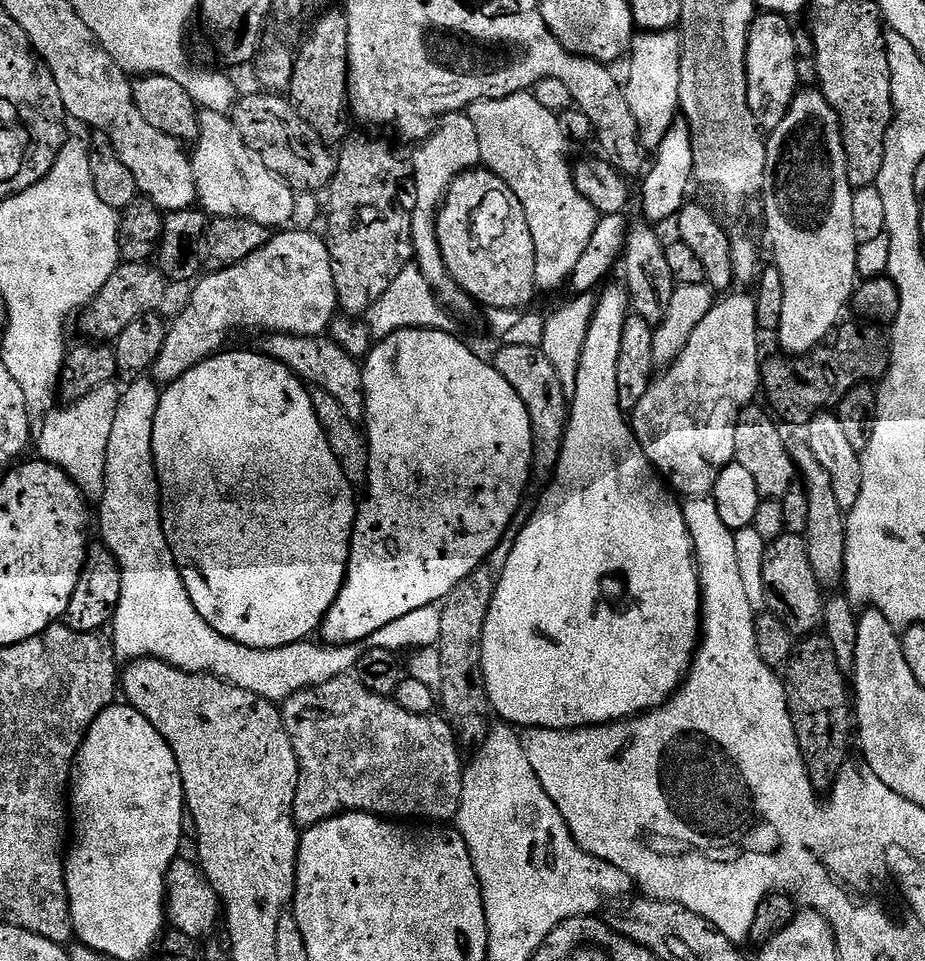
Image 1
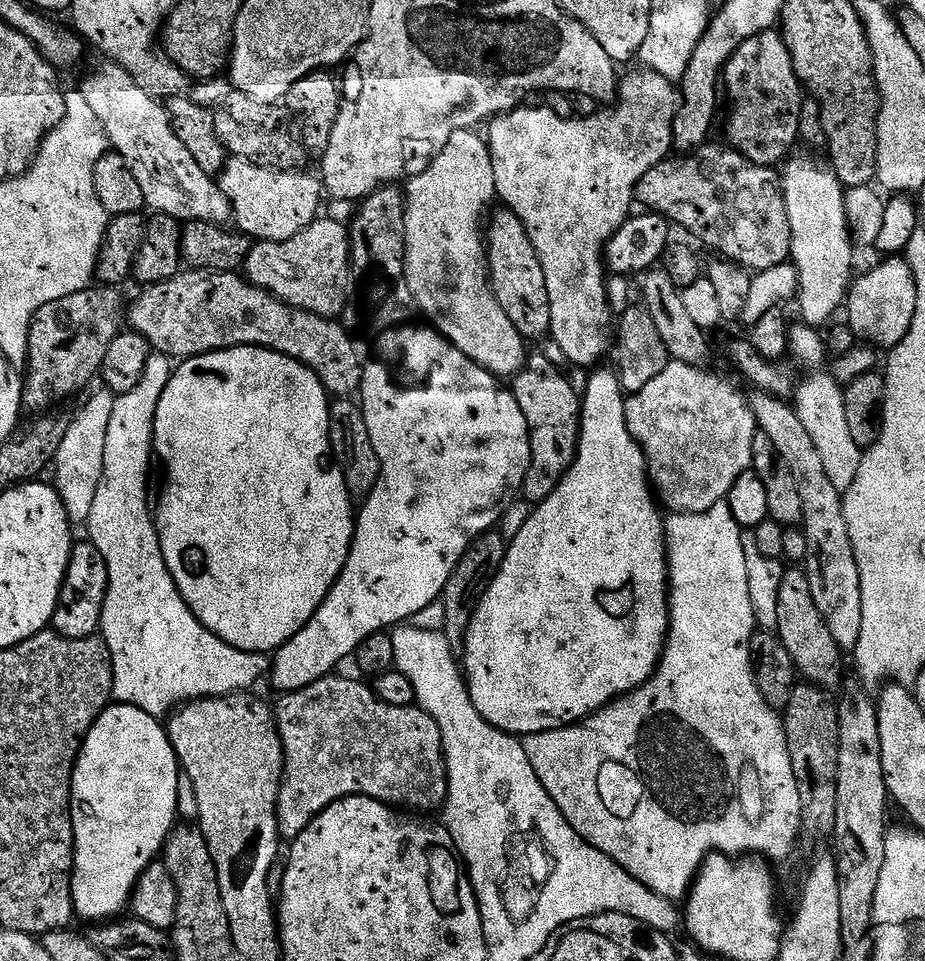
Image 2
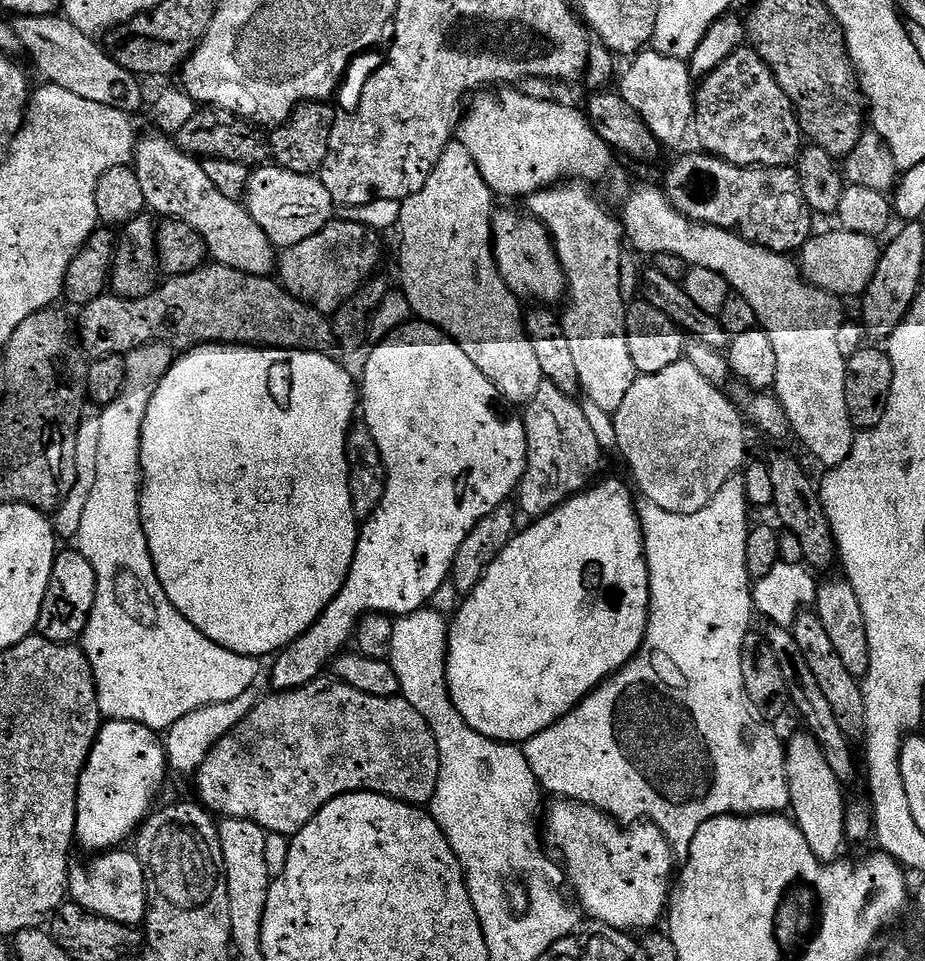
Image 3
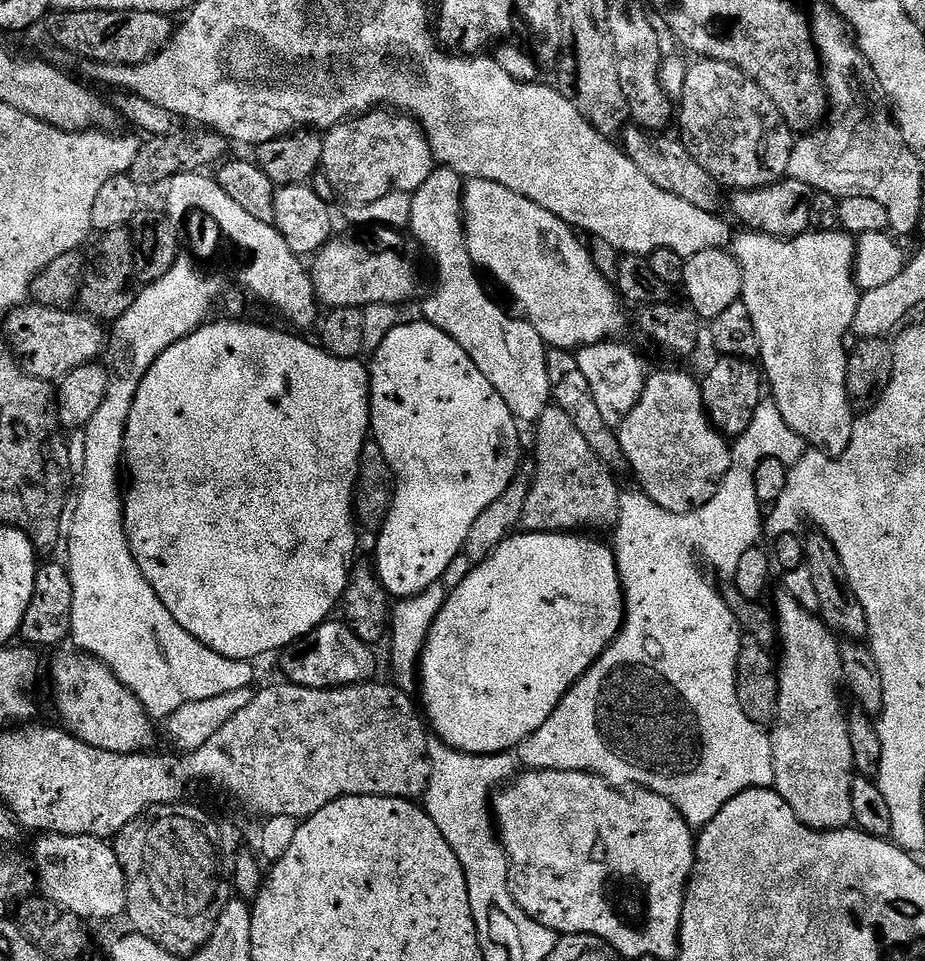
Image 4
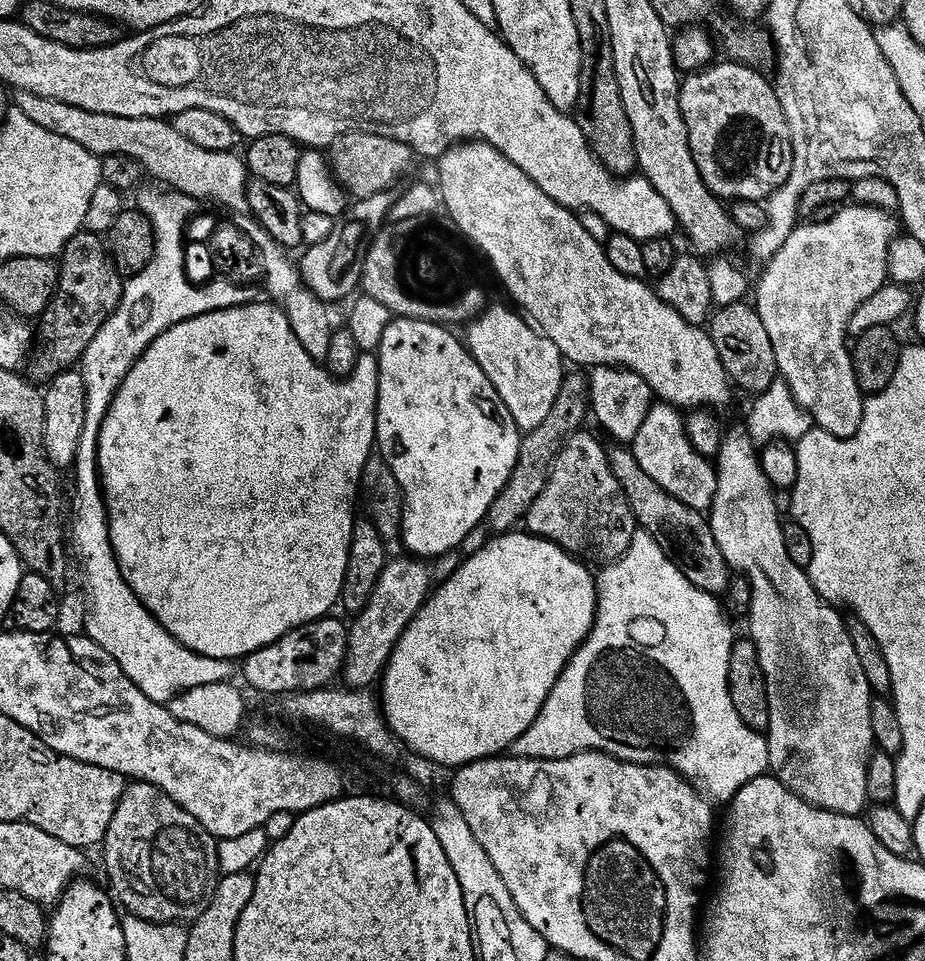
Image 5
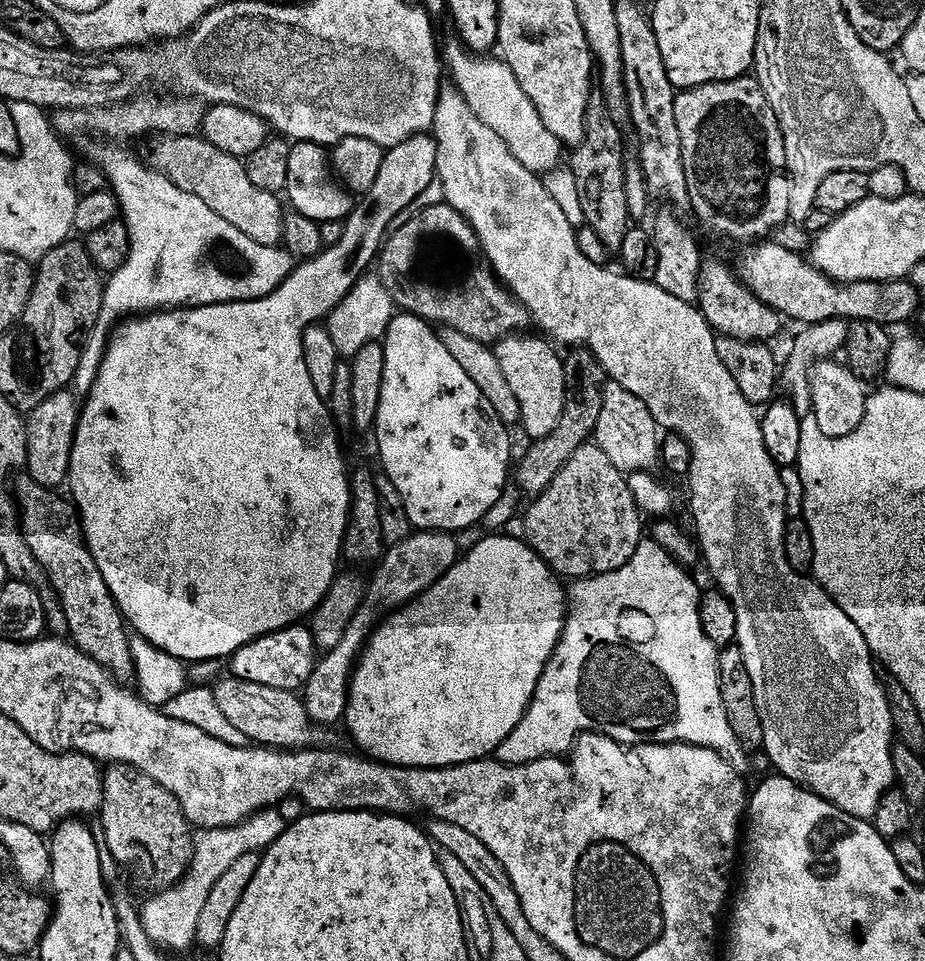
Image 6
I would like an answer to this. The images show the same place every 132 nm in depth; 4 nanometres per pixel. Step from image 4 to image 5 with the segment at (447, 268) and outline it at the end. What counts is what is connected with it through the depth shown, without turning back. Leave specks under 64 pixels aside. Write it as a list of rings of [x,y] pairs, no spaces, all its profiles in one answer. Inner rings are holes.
[[[491,308],[467,325],[466,347],[478,366],[482,366],[486,378],[490,378],[494,390],[498,390],[498,398],[502,398],[506,410],[510,410],[510,418],[514,418],[521,433],[526,434],[542,426],[550,410],[554,410],[558,390],[562,390],[566,375],[566,361],[558,346],[554,346],[554,342],[533,327],[519,311]]]

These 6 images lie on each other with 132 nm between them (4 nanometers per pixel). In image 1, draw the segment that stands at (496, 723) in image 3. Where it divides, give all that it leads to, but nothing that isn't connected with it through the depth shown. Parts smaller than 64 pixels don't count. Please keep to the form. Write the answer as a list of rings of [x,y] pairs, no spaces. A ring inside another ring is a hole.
[[[619,283],[611,284],[599,293],[594,318],[582,346],[582,358],[578,362],[574,395],[570,398],[568,430],[564,434],[560,460],[547,485],[549,488],[545,490],[544,497],[536,500],[536,508],[531,518],[514,542],[504,568],[498,572],[494,598],[490,602],[486,626],[482,630],[482,670],[491,711],[495,715],[497,712],[504,719],[501,721],[505,725],[515,726],[520,730],[591,728],[598,724],[614,724],[617,720],[630,720],[634,716],[652,711],[653,708],[661,708],[684,683],[702,635],[700,569],[696,566],[696,551],[690,538],[690,530],[686,526],[684,509],[681,501],[673,495],[667,483],[646,458],[642,446],[632,433],[632,425],[618,402],[618,353],[622,346],[624,318],[630,312],[630,301],[627,287]]]

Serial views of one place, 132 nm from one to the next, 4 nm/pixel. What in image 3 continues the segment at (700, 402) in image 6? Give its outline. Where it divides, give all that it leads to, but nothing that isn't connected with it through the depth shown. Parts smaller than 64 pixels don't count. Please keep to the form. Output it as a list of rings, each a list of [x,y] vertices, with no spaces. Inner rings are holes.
[[[504,208],[492,217],[492,249],[496,265],[506,286],[516,297],[525,301],[536,300],[532,302],[540,306],[556,306],[566,296],[564,268],[558,262],[556,247],[552,245],[547,226],[532,215],[521,212]],[[800,730],[792,741],[787,741],[786,759],[788,785],[792,799],[790,812],[796,825],[802,830],[810,850],[814,850],[814,854],[819,860],[831,862],[841,859],[840,847],[846,844],[844,834],[845,785],[840,784],[838,778],[834,778],[834,770],[830,770],[830,766],[827,765],[820,744],[807,731]]]

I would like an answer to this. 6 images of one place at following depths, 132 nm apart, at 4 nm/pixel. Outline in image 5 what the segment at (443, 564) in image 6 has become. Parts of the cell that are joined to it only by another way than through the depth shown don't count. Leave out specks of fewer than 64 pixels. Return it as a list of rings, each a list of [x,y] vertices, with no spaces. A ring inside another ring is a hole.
[[[395,557],[389,561],[370,596],[370,602],[349,625],[347,658],[342,669],[343,683],[349,689],[366,690],[373,687],[374,680],[383,675],[402,634],[431,595],[434,584],[431,567],[425,561],[405,557]]]

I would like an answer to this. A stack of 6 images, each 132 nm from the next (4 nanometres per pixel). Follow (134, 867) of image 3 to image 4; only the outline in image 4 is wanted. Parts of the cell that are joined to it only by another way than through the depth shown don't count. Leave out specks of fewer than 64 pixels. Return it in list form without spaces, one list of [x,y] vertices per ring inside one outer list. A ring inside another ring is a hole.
[[[44,834],[39,837],[40,841],[32,848],[31,863],[34,865],[34,871],[38,877],[38,888],[48,899],[53,900],[55,904],[60,904],[72,914],[78,914],[80,919],[85,922],[92,920],[112,920],[115,916],[123,917],[128,906],[128,879],[122,868],[122,862],[118,860],[118,854],[115,847],[107,840],[99,840],[97,836],[57,836],[55,834]]]

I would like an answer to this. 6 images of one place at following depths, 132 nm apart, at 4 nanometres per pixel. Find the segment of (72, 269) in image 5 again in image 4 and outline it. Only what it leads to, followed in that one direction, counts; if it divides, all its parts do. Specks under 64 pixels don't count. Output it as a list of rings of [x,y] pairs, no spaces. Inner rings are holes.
[[[115,228],[99,233],[92,256],[87,257],[84,281],[80,291],[79,303],[83,311],[95,316],[102,322],[115,322],[120,319],[136,301],[137,285],[132,285],[136,275],[136,251],[132,245],[132,234],[128,228]]]

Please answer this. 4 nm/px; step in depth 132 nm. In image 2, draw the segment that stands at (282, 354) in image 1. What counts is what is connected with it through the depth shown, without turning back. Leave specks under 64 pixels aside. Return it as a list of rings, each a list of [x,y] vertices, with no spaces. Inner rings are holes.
[[[184,270],[180,275],[161,284],[145,287],[141,292],[144,293],[133,304],[131,301],[127,305],[126,324],[161,356],[187,358],[249,344],[255,348],[269,348],[294,358],[299,364],[310,369],[333,397],[352,398],[360,391],[365,361],[360,360],[360,352],[352,341],[355,339],[343,324],[327,316],[310,314],[301,308],[291,308],[264,289],[252,287],[243,275],[236,272]]]

